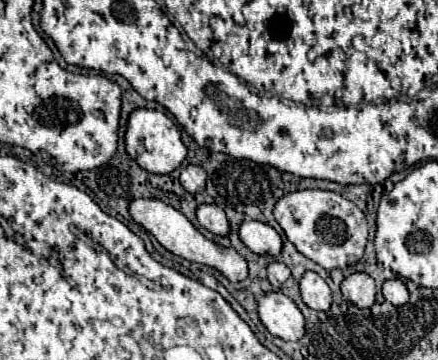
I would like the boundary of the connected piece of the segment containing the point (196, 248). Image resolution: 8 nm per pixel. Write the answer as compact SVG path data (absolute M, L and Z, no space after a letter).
M138 198L138 200L130 202L128 212L134 218L134 222L138 222L142 228L146 228L168 252L172 252L184 260L190 260L190 262L212 266L218 272L222 272L230 282L240 282L248 276L246 260L234 248L224 248L224 246L208 240L198 228L194 228L194 224L180 210L172 208L170 204L166 204L158 198Z

